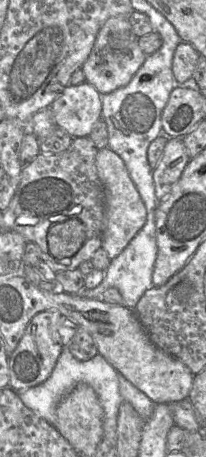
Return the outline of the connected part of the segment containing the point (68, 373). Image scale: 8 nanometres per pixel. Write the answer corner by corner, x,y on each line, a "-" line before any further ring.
63,346
58,360
50,376
41,384
18,391
18,396
23,404
30,409
37,417
44,419
51,425
55,425
56,407
62,397
72,390
78,383
88,384
98,396
103,408
103,437
116,438
117,440
117,417
119,406
123,399
119,394
119,373
101,355
96,354
90,360
80,361

